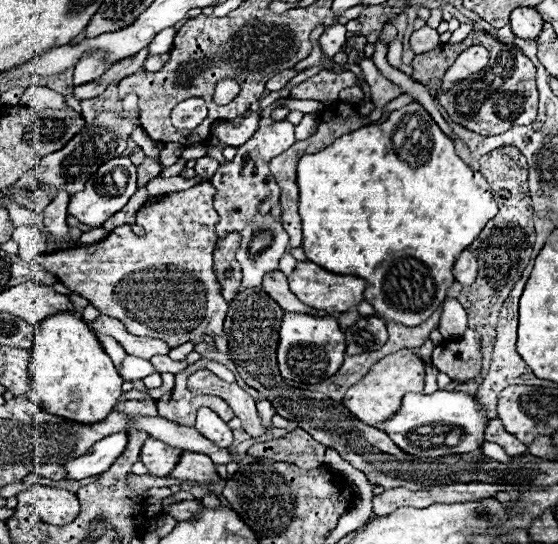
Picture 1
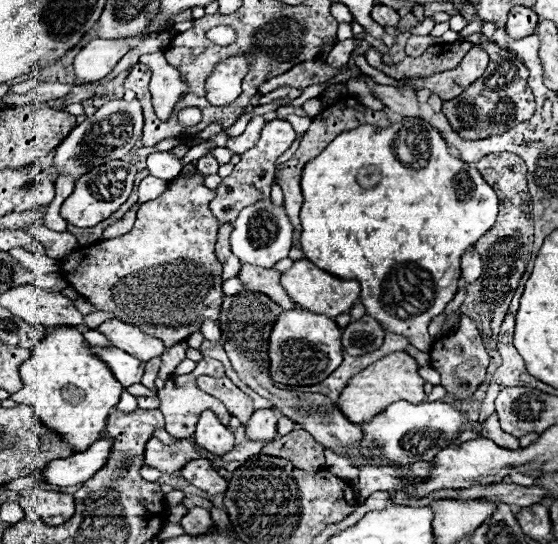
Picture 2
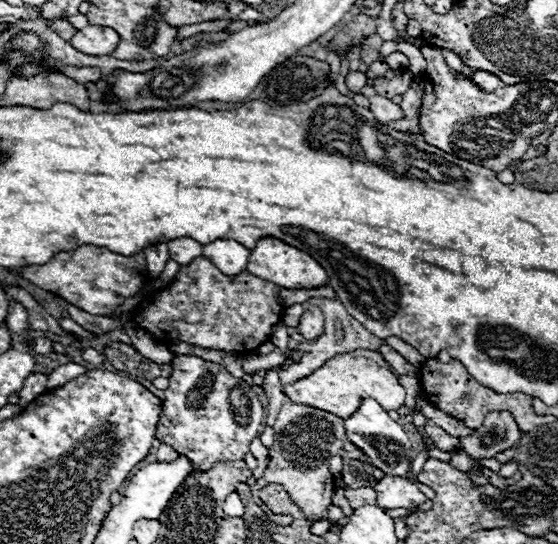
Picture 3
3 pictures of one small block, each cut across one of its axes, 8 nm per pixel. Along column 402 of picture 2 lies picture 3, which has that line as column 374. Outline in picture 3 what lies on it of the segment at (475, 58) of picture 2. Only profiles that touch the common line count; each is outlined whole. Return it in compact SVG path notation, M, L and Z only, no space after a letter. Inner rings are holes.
M396 68L396 70L388 70L384 76L374 80L374 88L380 96L386 98L394 98L394 96L402 96L414 82L414 74L408 68Z

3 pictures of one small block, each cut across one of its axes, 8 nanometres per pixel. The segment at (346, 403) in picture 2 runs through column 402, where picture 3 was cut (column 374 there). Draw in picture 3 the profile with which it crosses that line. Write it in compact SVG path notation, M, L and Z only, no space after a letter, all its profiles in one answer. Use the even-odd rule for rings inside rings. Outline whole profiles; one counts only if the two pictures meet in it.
M354 350L346 354L336 354L324 366L314 370L310 376L296 380L294 384L282 384L282 392L294 404L306 404L312 408L320 408L340 418L350 416L350 412L358 408L362 396L370 396L378 400L378 404L386 408L386 412L400 408L406 398L406 390L404 386L398 384L396 374L390 370L384 358L372 350Z

